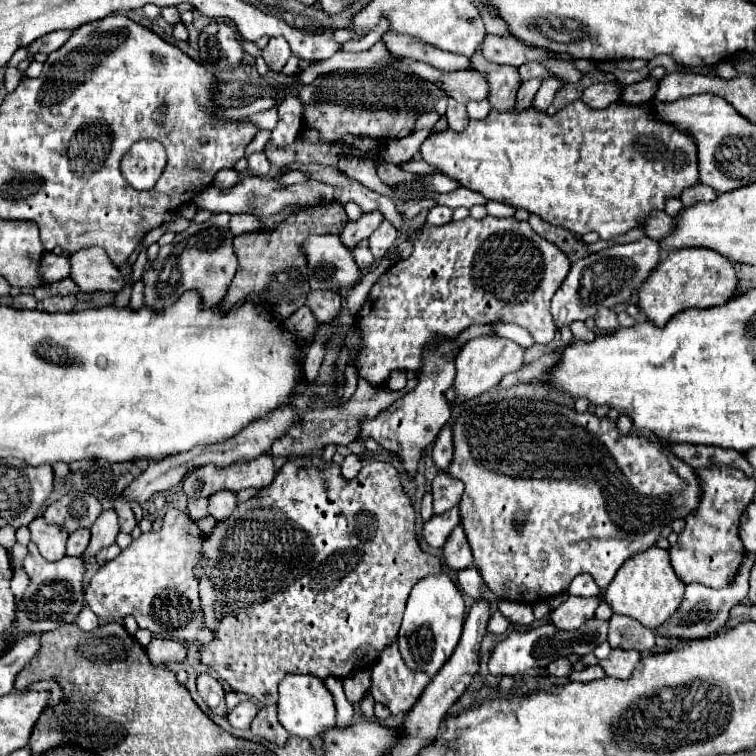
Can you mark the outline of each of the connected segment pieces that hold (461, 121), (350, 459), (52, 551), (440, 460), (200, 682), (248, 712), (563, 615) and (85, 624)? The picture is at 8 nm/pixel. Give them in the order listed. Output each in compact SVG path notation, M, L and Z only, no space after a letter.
M449 98L449 106L447 106L447 122L449 122L449 128L455 130L455 132L461 132L467 122L469 122L469 116L467 116L467 110L465 110L465 104L459 104L455 102L455 98Z
M349 454L349 456L345 458L343 466L341 466L343 478L345 478L345 480L353 480L353 478L359 474L359 470L361 470L361 460L359 460L359 456Z
M43 516L35 518L35 522L29 524L31 530L31 540L37 544L41 556L49 562L57 562L67 556L67 538L69 532L63 530L63 526L57 524L47 524Z
M445 426L439 432L439 436L435 440L435 446L433 446L433 462L437 464L439 470L449 468L449 464L453 460L453 452L455 452L455 448L453 448L453 430L451 430L451 426Z
M209 674L197 676L197 692L205 700L205 704L211 708L213 714L227 714L225 712L225 690L221 682Z
M245 700L245 702L239 702L239 704L227 714L227 718L229 718L229 722L231 722L233 728L249 730L249 726L251 726L253 718L257 716L257 712L259 712L259 706L257 706L255 702L251 702L251 700Z
M569 596L559 608L553 610L551 620L561 630L577 630L587 620L593 618L593 614L601 602L603 602L601 596L589 596L589 598Z
M83 606L83 610L79 612L75 624L77 624L83 632L89 632L89 630L95 630L95 628L99 626L99 618L97 618L87 606Z

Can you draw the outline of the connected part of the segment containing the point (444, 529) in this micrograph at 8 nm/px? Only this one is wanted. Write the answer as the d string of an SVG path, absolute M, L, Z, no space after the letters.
M453 506L453 508L447 510L445 514L433 516L429 522L425 522L425 526L423 526L423 538L425 538L425 542L427 542L429 546L441 548L441 546L447 542L451 530L453 530L455 526L459 526L459 524L461 524L459 506Z

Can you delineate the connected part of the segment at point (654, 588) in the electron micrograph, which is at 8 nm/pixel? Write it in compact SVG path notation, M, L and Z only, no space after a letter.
M653 546L619 568L613 582L607 586L603 600L609 604L613 614L627 614L639 620L647 630L657 632L679 610L685 592L683 588L683 582L679 582L673 572L669 552Z

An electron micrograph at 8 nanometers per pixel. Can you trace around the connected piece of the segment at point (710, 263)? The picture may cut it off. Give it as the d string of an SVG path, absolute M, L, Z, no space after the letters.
M681 248L667 254L639 288L639 308L655 326L665 326L677 312L687 308L723 306L735 296L737 284L735 264L727 256L709 248Z

